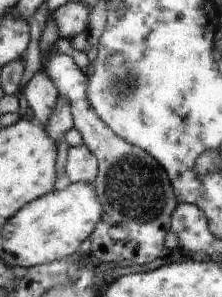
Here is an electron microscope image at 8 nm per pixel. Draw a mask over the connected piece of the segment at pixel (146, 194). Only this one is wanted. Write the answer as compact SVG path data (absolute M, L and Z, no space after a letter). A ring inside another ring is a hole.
M49 53L44 62L44 72L56 85L60 97L65 98L71 106L71 113L74 115L74 128L83 136L83 144L91 150L99 163L98 176L92 183L96 196L103 208L103 216L92 233L90 240L90 254L94 254L96 262L112 264L150 264L152 260L160 256L164 246L164 237L170 231L170 216L172 211L179 204L175 195L174 184L164 167L151 154L144 149L126 142L115 133L99 117L95 107L87 97L87 76L74 63L70 53L54 54Z

